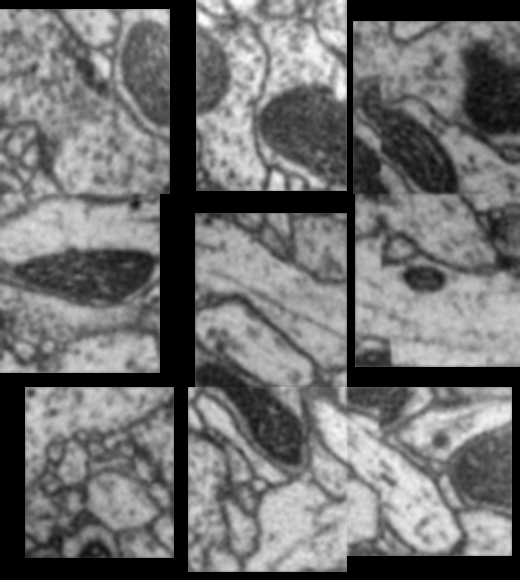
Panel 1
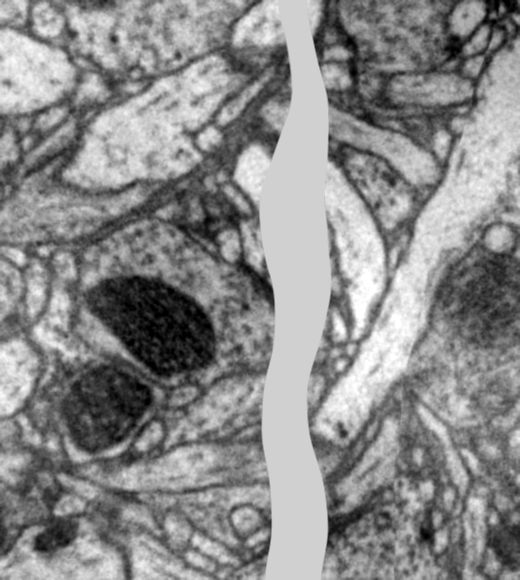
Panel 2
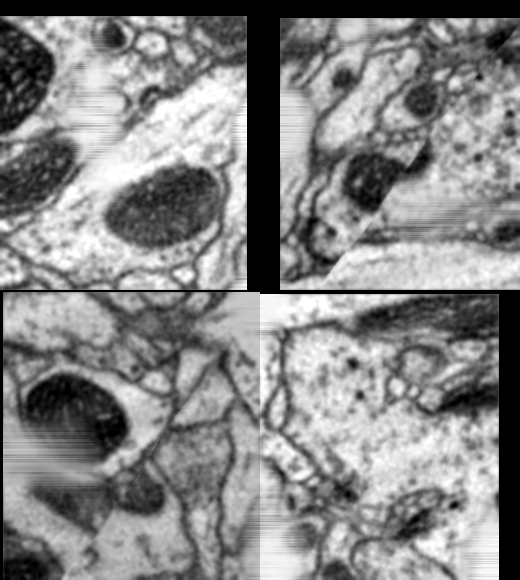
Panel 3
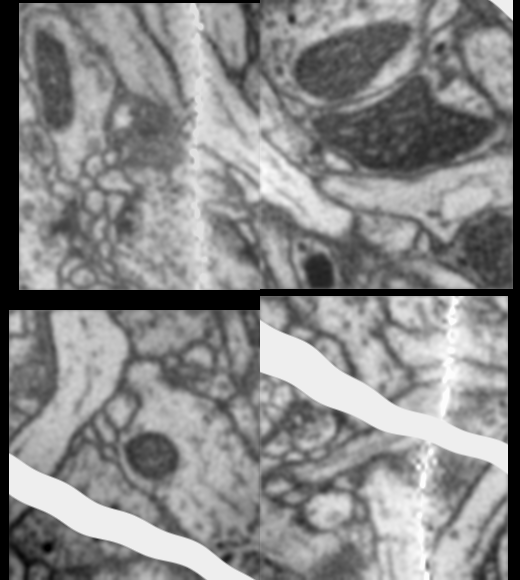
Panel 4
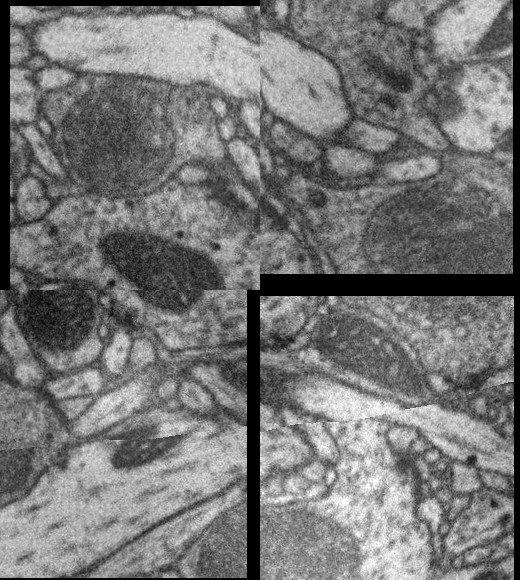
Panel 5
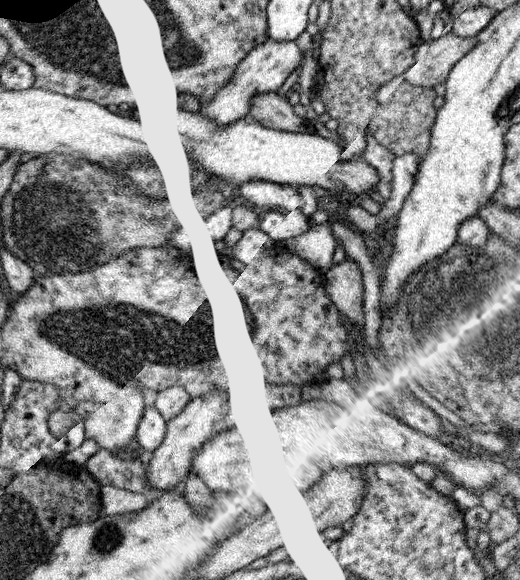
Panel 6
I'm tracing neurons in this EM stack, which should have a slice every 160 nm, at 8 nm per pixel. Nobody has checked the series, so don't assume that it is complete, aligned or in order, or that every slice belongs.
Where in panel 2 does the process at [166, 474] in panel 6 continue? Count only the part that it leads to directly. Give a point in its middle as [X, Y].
[233, 402]

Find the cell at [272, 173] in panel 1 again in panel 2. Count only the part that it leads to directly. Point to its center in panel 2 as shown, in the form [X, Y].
[254, 248]

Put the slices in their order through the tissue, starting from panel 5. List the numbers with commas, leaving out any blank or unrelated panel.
5, 6, 2, 4, 1, 3

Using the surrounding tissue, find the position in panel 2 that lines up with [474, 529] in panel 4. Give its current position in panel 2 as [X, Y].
[359, 244]

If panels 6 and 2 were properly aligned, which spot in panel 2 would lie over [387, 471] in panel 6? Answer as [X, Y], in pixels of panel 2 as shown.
[368, 495]

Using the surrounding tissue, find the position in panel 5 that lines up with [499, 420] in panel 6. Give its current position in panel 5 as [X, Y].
[437, 365]

